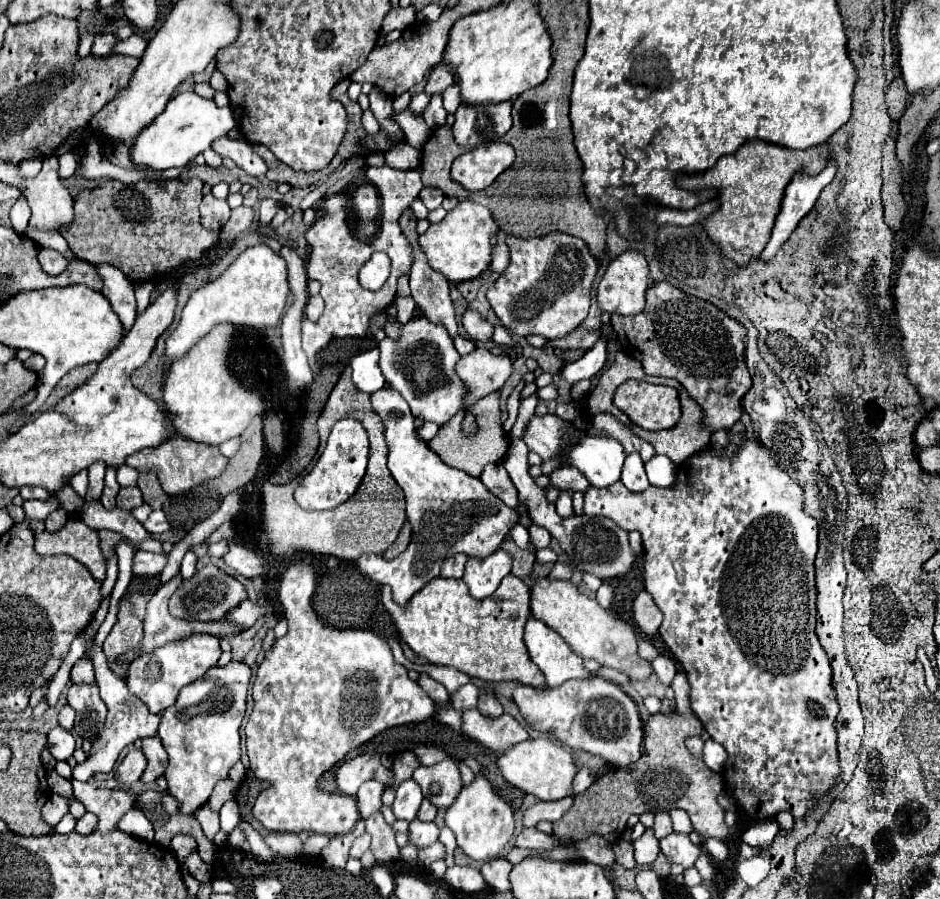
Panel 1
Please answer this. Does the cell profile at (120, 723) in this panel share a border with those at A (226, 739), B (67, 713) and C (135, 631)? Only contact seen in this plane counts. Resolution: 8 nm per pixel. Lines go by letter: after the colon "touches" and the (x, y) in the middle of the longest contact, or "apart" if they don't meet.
A: touches (159, 724)
B: apart
C: touches (109, 664)

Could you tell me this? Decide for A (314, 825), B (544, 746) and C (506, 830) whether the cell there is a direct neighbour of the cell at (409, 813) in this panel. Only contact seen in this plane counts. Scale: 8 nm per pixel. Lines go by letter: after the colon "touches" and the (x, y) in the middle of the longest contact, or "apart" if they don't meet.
A: apart
B: apart
C: apart

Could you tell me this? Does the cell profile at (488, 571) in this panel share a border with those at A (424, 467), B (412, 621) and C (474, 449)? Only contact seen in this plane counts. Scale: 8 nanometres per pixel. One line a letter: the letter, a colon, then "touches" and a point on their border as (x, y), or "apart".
A: touches (485, 555)
B: touches (486, 596)
C: apart

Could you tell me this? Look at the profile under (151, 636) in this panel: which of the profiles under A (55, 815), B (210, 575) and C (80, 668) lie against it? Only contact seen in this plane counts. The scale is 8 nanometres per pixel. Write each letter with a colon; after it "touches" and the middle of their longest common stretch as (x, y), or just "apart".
A: apart
B: touches (184, 618)
C: apart

